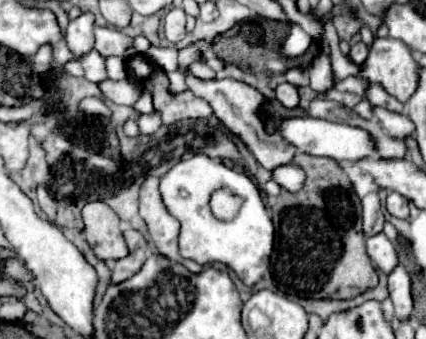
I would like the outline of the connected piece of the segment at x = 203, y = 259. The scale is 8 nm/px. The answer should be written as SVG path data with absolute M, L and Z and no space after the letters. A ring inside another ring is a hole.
M193 155L187 161L179 161L165 177L161 177L161 195L167 211L181 223L179 253L185 259L193 259L199 265L215 261L225 263L247 287L253 287L263 277L273 253L275 227L257 185L245 173L237 173L207 155ZM217 187L231 187L237 195L245 197L237 219L231 223L217 221L209 211L209 193Z

